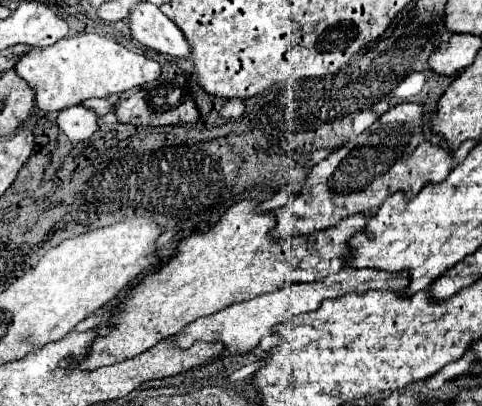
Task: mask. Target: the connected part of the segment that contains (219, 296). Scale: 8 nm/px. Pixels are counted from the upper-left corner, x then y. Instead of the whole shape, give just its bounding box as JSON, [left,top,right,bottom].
[77,199,371,371]

